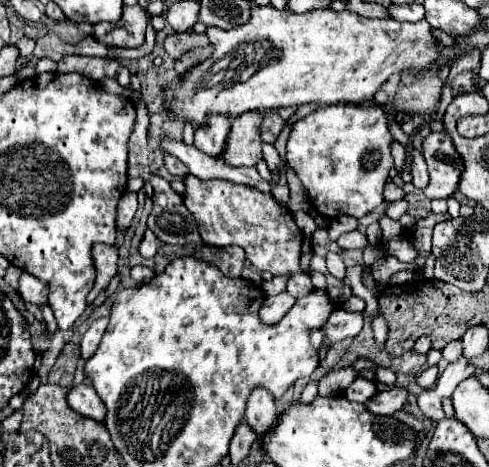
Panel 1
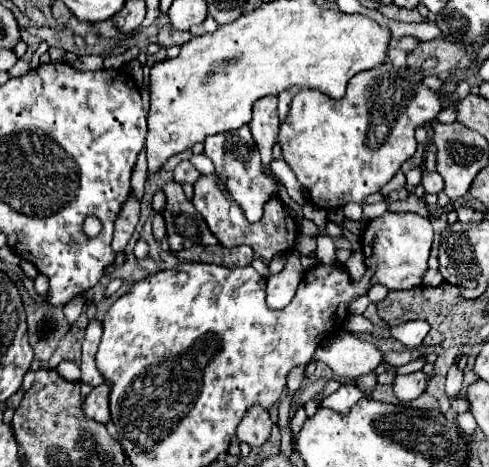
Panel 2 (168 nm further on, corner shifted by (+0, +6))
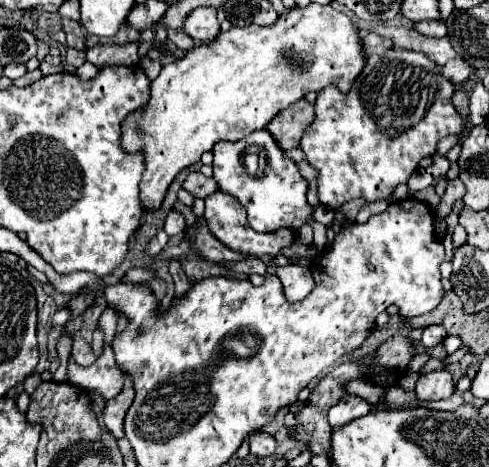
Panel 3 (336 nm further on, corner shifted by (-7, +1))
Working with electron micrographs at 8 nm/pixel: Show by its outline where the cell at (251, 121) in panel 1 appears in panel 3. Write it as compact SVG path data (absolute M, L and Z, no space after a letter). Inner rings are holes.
M298 101L296 105L284 109L284 113L278 113L270 123L268 131L276 137L278 145L286 151L292 147L298 147L304 129L314 121L314 105L304 101Z

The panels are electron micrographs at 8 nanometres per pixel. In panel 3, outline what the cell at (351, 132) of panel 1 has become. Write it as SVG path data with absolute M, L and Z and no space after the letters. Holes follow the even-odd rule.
M386 49L384 55L374 55L374 53L366 53L366 65L362 69L362 73L356 77L356 81L352 83L352 89L344 95L340 93L336 87L326 87L318 93L318 99L316 99L316 119L312 121L312 125L304 131L304 137L300 141L300 147L304 149L306 153L306 161L310 165L314 165L318 171L320 171L320 177L318 177L318 197L322 201L322 205L330 207L330 209L338 209L342 203L346 201L352 201L352 199L366 199L366 201L378 201L378 199L386 199L390 197L390 193L394 191L396 185L400 183L406 183L410 179L410 175L414 173L414 169L418 167L418 163L422 161L422 157L428 157L432 153L436 153L436 143L442 139L442 137L448 137L448 135L460 135L464 129L464 119L456 113L454 105L452 105L452 83L442 75L440 67L428 57L428 55L422 55L418 51L406 51L406 49Z

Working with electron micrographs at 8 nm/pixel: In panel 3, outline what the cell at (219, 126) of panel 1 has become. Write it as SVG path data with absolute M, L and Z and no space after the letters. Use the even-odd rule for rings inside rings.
M256 131L242 141L220 141L214 145L214 179L220 191L236 197L248 213L254 231L278 231L288 227L298 231L310 217L312 205L306 201L308 181L300 175L298 165L284 155L268 131Z

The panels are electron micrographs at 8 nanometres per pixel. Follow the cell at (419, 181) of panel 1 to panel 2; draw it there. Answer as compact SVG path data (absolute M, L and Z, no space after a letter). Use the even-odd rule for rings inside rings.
M423 170L423 176L421 176L421 186L425 188L427 194L437 194L441 188L443 188L443 180L437 172L431 172L431 170Z

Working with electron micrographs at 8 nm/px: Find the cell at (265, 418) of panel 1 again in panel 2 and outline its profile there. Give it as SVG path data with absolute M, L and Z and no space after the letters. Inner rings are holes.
M251 406L237 428L237 438L251 446L261 446L269 438L271 428L273 428L273 422L271 422L269 410L261 406Z

